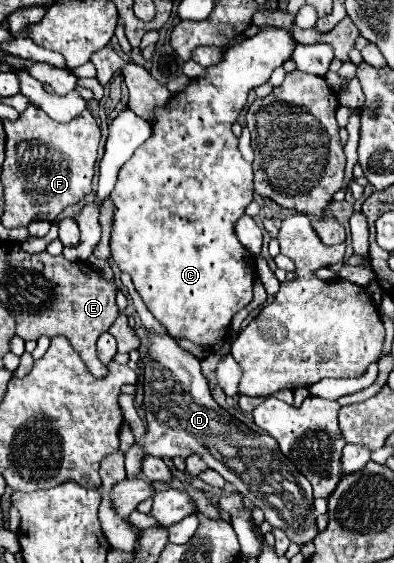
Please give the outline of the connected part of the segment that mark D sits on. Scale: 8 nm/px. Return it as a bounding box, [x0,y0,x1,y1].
[125,335,317,545]

